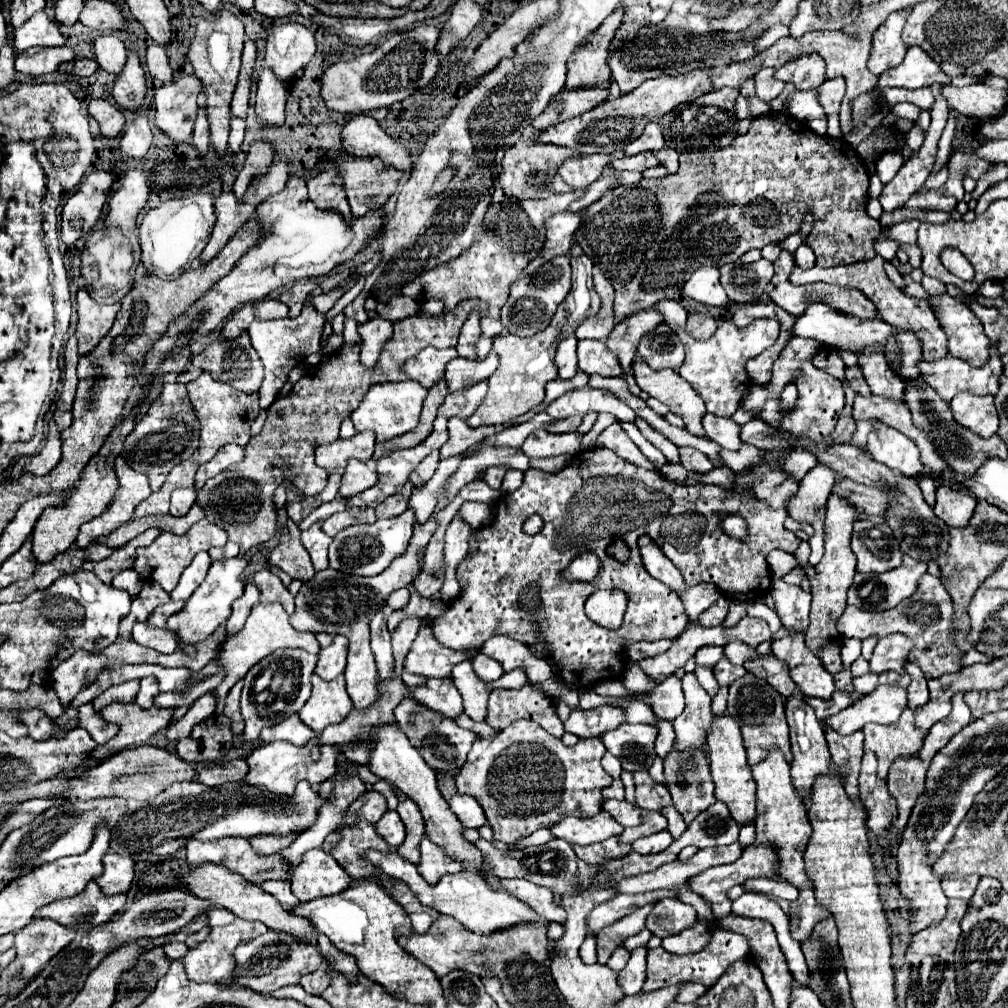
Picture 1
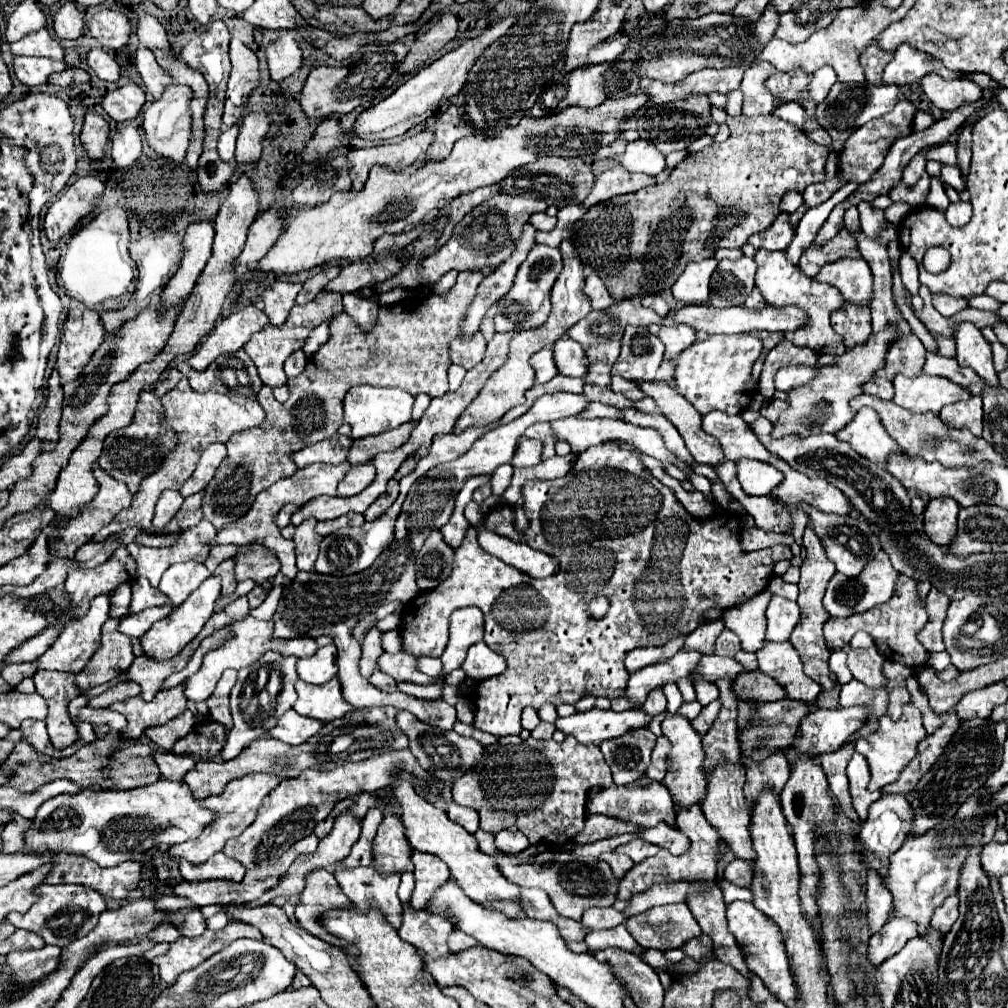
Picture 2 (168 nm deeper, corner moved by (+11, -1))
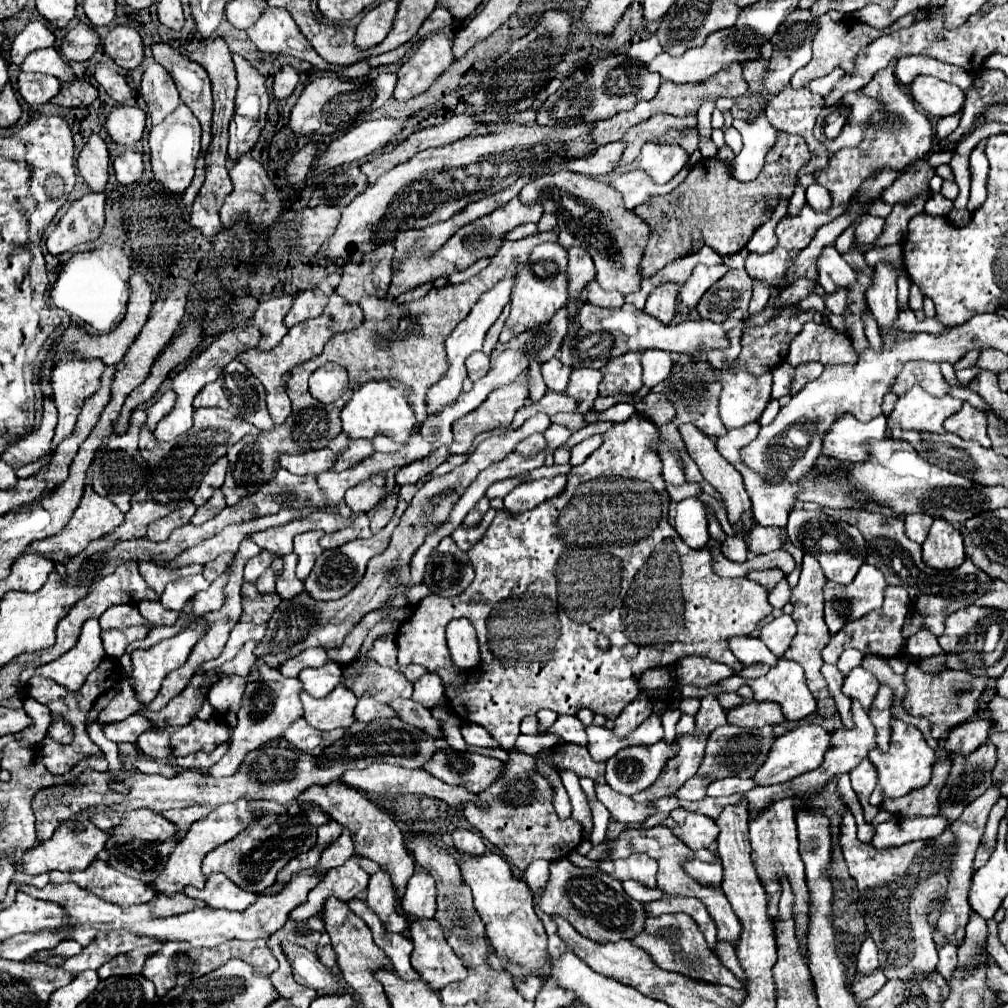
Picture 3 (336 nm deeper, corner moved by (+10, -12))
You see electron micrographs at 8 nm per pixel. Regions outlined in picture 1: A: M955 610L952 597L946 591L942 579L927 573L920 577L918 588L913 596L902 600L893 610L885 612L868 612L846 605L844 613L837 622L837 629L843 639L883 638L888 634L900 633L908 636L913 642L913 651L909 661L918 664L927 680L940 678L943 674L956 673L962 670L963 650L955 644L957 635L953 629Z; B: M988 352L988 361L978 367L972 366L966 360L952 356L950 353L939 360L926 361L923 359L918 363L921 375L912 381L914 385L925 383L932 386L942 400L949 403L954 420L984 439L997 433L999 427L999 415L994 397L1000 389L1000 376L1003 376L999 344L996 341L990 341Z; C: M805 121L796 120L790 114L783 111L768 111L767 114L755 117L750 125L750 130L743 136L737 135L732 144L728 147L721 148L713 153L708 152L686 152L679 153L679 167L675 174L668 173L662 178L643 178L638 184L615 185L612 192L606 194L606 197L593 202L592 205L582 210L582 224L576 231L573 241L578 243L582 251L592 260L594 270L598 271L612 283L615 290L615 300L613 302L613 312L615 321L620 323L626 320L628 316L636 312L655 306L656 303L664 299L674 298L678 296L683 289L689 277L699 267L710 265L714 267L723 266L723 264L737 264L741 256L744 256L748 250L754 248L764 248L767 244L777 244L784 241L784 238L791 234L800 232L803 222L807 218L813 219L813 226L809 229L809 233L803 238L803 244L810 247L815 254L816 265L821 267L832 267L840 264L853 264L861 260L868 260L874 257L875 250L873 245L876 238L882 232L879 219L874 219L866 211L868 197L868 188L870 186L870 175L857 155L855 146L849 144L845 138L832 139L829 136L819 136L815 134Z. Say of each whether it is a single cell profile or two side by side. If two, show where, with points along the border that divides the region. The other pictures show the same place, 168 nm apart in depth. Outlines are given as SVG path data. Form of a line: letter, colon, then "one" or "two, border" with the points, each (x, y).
A: one
B: two, border (994, 396), (991, 394), (980, 395), (972, 391), (962, 390), (949, 403)
C: one

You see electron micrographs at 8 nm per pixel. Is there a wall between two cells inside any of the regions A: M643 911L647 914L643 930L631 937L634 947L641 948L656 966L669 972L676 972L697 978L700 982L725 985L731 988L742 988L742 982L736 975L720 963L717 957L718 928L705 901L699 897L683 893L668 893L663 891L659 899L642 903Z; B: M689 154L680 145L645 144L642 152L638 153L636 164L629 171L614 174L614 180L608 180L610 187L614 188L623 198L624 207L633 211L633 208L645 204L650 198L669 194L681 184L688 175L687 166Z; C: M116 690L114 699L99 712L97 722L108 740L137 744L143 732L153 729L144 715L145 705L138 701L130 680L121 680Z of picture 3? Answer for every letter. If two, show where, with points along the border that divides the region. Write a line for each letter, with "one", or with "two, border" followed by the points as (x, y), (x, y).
A: two, border (647, 917), (668, 912), (686, 914), (701, 931), (707, 945), (716, 953)
B: two, border (687, 166), (680, 169), (663, 184), (656, 183), (640, 168), (633, 167)
C: two, border (143, 712), (132, 713), (123, 719), (102, 725)

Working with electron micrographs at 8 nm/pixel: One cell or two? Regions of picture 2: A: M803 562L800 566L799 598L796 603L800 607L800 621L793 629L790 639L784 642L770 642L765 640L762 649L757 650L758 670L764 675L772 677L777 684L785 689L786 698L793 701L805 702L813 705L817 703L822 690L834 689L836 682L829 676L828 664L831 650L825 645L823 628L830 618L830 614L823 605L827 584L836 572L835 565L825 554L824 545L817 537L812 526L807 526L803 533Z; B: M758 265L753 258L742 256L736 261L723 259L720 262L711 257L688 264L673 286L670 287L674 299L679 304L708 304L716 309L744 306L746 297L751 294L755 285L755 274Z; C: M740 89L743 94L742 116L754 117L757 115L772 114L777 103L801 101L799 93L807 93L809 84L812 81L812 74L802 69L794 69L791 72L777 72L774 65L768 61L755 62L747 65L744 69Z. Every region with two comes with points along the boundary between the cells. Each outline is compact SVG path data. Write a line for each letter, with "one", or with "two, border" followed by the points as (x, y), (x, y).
A: two, border (788, 641), (798, 654), (803, 670), (822, 689)
B: two, border (720, 262), (711, 273), (708, 303)
C: two, border (776, 73), (764, 85), (777, 102)

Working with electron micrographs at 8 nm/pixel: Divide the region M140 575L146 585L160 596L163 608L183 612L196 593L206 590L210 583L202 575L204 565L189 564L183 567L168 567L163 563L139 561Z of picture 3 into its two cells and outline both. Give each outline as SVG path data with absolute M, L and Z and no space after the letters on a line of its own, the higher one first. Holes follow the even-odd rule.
M139 561L140 575L144 577L146 585L160 596L166 584L176 581L186 575L196 575L204 571L204 565L189 564L183 567L168 567L163 563L153 561Z
M200 574L186 575L176 581L166 584L164 592L160 595L159 602L163 608L175 611L177 614L183 612L196 593L206 590L210 586L209 580Z

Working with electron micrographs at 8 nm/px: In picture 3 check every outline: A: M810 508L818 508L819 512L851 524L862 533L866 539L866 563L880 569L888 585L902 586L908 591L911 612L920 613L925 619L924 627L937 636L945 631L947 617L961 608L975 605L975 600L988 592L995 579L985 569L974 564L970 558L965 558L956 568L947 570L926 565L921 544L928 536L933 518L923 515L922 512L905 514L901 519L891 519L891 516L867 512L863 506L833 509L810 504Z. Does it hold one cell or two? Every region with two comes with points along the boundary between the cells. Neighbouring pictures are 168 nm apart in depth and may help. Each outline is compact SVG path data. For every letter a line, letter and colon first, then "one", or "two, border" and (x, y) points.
A: two, border (902, 518), (905, 533), (920, 545)

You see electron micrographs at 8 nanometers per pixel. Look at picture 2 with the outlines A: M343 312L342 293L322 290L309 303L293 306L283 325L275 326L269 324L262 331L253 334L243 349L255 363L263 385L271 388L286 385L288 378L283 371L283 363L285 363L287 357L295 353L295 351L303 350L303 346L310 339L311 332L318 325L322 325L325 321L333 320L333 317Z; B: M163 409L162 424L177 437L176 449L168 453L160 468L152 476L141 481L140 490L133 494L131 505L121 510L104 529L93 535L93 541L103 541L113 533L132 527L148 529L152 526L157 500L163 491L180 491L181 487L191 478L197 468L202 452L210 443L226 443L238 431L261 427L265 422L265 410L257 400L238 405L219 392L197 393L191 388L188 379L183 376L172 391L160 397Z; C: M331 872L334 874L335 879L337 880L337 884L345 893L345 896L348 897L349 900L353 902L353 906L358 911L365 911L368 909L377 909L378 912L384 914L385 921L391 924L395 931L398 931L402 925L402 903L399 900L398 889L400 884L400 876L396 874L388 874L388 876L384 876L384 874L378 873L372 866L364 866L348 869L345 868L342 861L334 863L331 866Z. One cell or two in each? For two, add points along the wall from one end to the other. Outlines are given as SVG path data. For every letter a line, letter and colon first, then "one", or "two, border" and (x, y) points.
A: one
B: one
C: one

